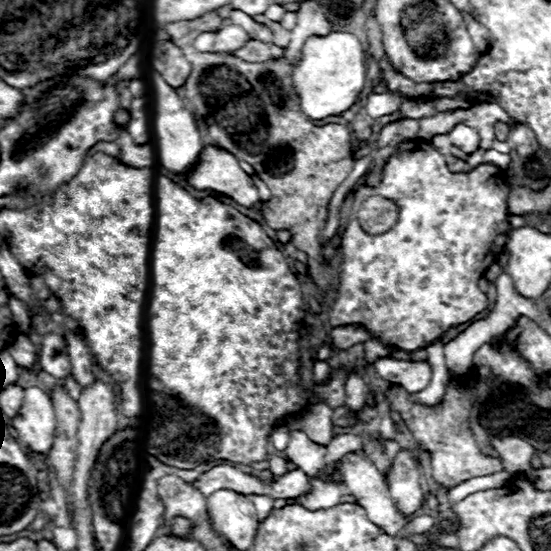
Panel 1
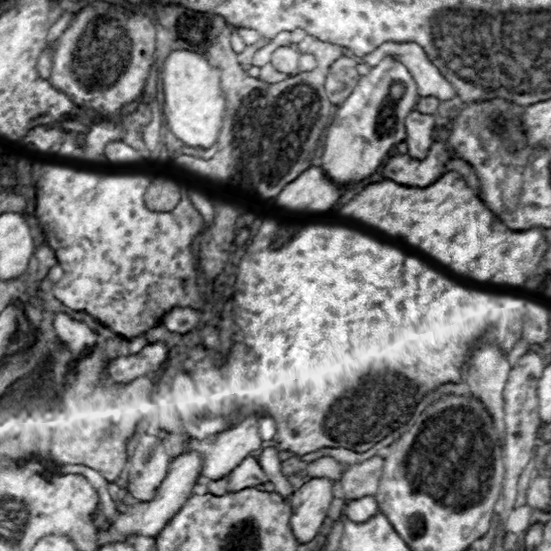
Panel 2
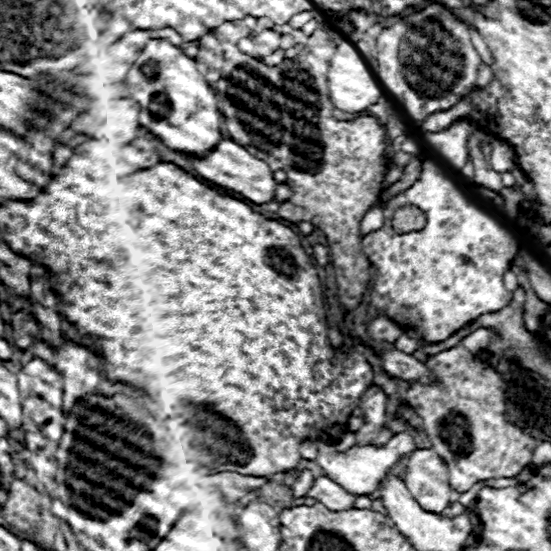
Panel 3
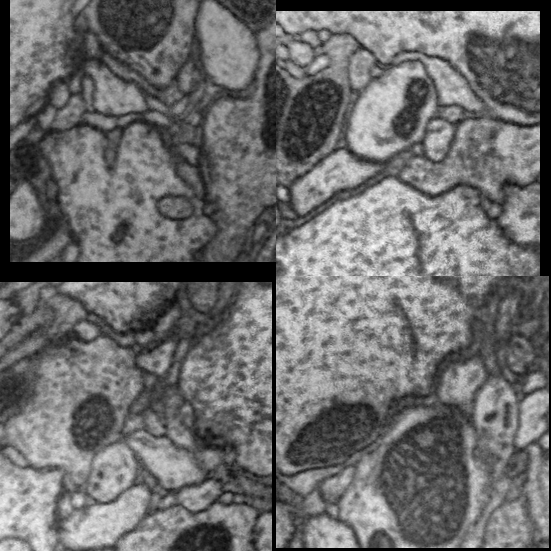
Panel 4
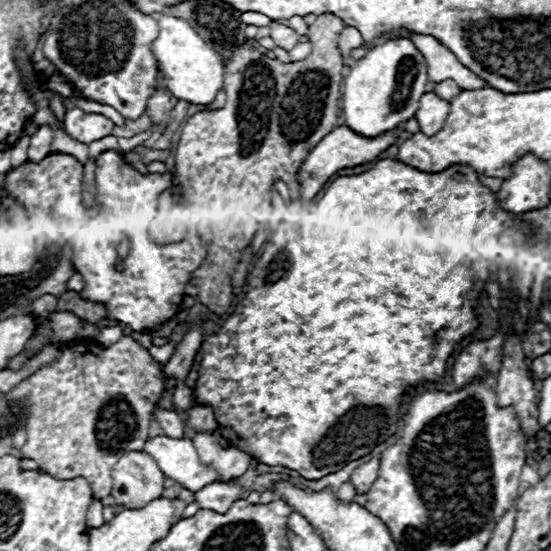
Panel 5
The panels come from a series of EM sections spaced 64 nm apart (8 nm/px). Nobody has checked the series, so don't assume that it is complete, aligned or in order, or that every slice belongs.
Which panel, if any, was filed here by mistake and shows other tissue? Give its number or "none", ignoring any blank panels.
none

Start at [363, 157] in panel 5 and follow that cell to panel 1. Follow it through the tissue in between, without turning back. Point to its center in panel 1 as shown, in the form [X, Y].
[218, 171]

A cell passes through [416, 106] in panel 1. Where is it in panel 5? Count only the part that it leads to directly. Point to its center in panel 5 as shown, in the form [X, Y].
[86, 128]

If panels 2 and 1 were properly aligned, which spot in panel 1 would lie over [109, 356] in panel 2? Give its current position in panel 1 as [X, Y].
[428, 365]

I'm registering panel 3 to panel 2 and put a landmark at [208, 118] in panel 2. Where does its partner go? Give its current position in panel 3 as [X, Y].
[338, 92]

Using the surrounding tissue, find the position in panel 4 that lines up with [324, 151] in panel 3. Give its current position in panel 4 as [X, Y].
[261, 136]

